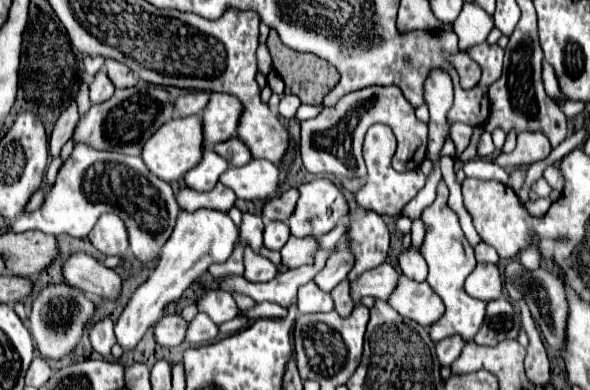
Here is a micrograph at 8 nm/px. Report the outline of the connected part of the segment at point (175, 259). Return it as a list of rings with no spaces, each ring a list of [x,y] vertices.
[[[219,210],[181,212],[171,238],[161,248],[161,256],[155,270],[151,272],[147,282],[143,282],[133,292],[129,304],[125,306],[123,314],[115,324],[115,336],[117,342],[123,346],[123,350],[133,350],[137,342],[143,338],[143,334],[149,330],[149,326],[155,326],[155,322],[163,316],[167,304],[177,302],[181,294],[193,282],[197,282],[197,278],[201,278],[213,262],[225,262],[225,258],[231,256],[237,240],[239,240],[239,228],[233,224],[227,212]]]

